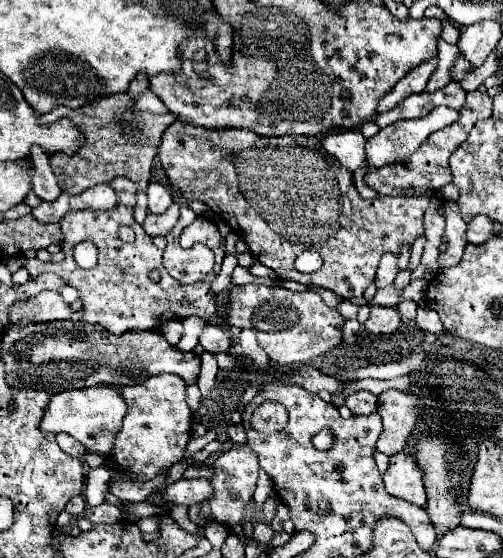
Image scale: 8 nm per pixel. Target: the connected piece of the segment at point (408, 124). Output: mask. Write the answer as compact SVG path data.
M440 106L440 108L434 108L432 112L428 112L428 114L422 116L422 118L396 120L394 124L382 128L376 136L368 138L368 160L372 160L372 166L376 166L376 168L402 162L402 160L406 160L410 154L414 154L414 152L420 148L420 142L424 142L432 132L436 132L436 130L440 130L440 128L446 128L446 126L452 126L452 124L458 120L458 116L460 116L460 114L458 114L456 110Z

